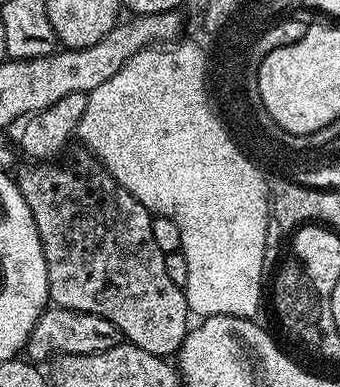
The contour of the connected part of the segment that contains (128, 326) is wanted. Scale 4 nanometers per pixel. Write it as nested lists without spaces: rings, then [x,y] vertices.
[[[81,152],[81,155],[74,160],[73,166],[77,169],[77,174],[69,166],[61,166],[57,170],[57,174],[53,170],[48,170],[48,165],[37,164],[32,168],[34,170],[25,170],[21,174],[21,178],[16,179],[17,187],[21,189],[23,200],[27,200],[27,208],[31,208],[33,219],[35,220],[35,228],[39,232],[39,240],[43,248],[43,256],[47,264],[47,280],[49,281],[49,302],[55,306],[62,306],[68,310],[78,310],[79,312],[91,312],[95,316],[103,316],[107,320],[111,320],[111,324],[115,324],[115,328],[121,333],[122,339],[130,346],[138,346],[143,348],[143,352],[151,352],[160,358],[169,358],[176,355],[181,349],[183,340],[191,329],[191,315],[189,305],[185,299],[185,292],[182,287],[175,285],[169,277],[167,277],[167,264],[165,256],[159,244],[155,244],[155,235],[151,232],[151,224],[154,215],[143,204],[139,204],[139,200],[135,200],[135,196],[131,196],[131,192],[127,192],[127,188],[123,188],[110,176],[105,167],[88,152]]]

